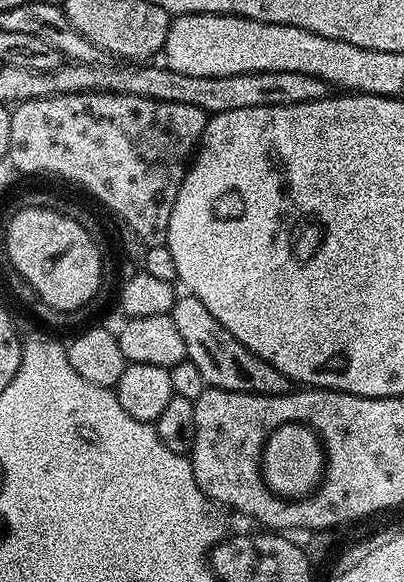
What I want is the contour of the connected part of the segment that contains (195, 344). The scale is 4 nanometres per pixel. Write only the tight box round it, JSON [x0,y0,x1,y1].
[170,294,293,396]

